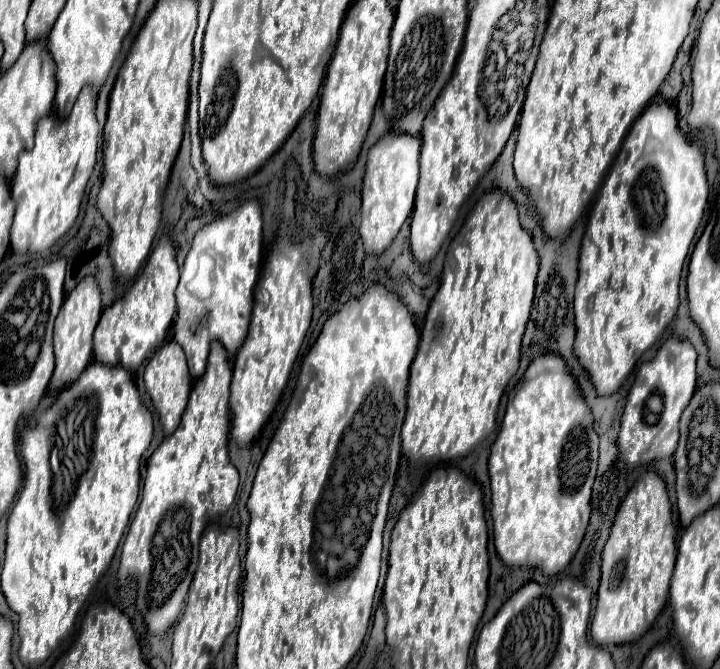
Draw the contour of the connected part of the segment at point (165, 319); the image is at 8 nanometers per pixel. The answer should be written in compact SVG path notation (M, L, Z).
M162 235L154 245L142 269L142 275L138 275L134 285L120 299L116 299L108 309L102 311L94 335L94 359L110 366L120 363L128 371L136 371L144 355L150 357L162 345L172 325L172 319L176 315L176 301L174 301L176 285L178 285L176 247L166 235Z

